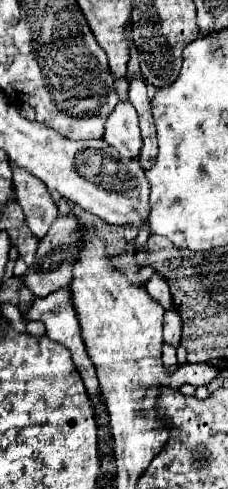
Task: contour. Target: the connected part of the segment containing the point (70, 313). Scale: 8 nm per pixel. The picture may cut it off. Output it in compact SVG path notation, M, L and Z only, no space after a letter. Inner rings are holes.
M59 289L49 297L35 299L33 307L23 315L23 321L43 321L45 327L47 327L47 337L57 341L57 343L61 343L61 345L65 345L65 347L69 347L69 351L73 355L73 363L75 363L77 371L81 373L81 379L83 379L83 383L87 387L87 393L91 395L91 403L93 403L93 409L95 409L97 403L99 403L101 389L99 389L99 381L97 381L97 375L95 375L95 367L93 367L93 363L91 363L91 359L89 359L89 355L85 351L85 345L81 341L81 337L79 337L79 323L77 323L79 319L75 315L69 289Z

